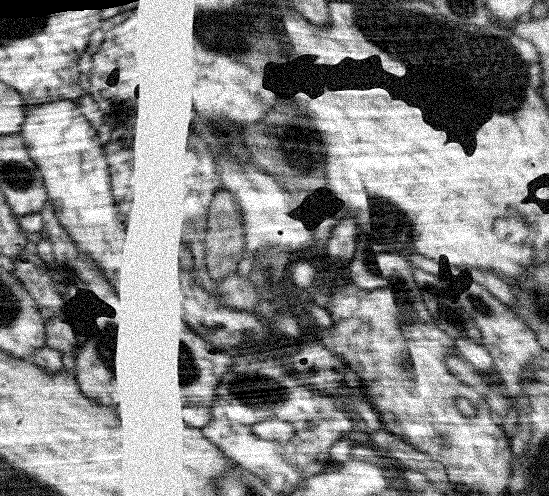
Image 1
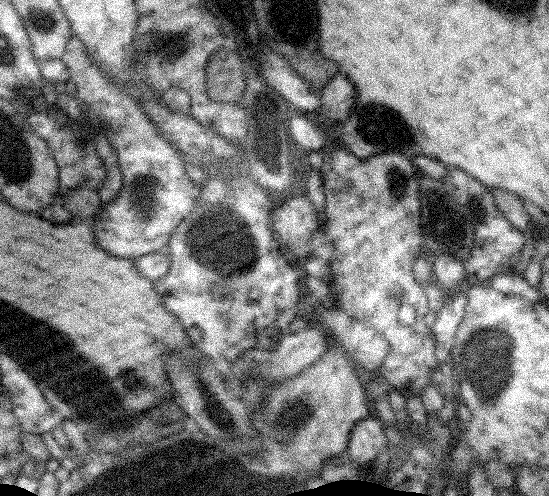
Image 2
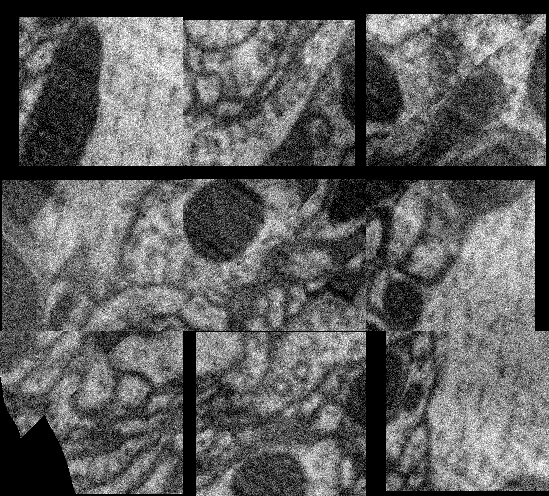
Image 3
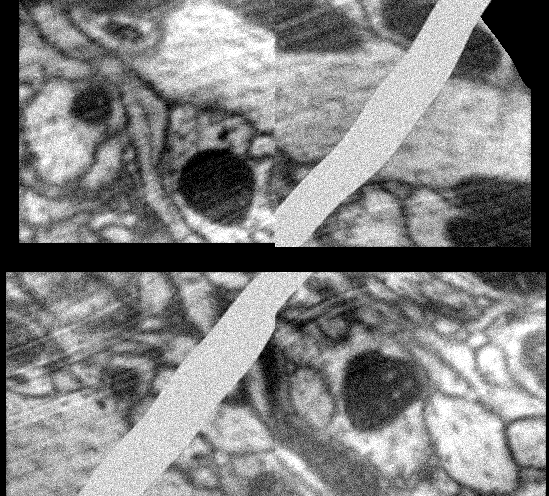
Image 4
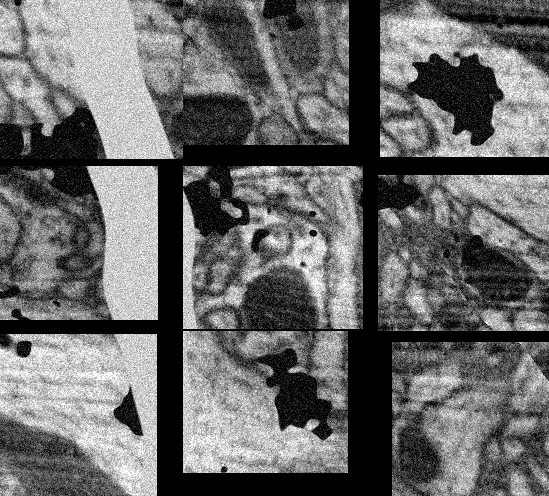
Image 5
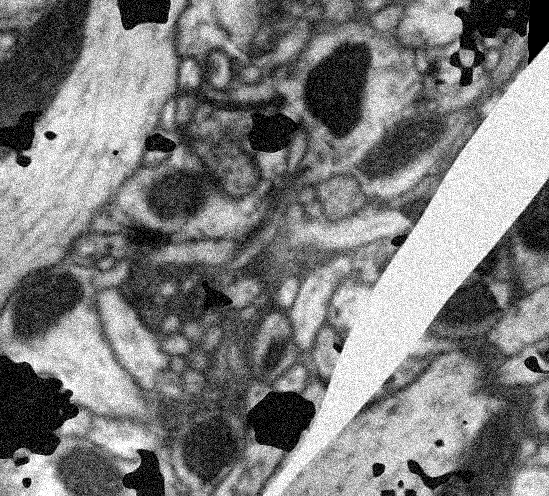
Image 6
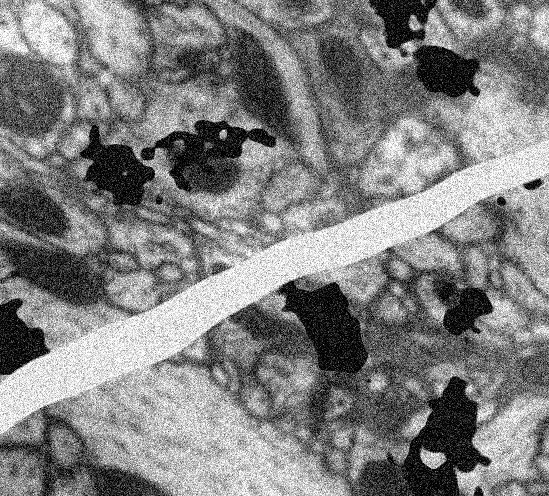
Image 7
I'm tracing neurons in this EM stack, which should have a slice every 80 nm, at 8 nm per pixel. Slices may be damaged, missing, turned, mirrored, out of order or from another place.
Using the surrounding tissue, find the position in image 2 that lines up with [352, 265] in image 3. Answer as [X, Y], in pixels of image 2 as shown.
[325, 174]

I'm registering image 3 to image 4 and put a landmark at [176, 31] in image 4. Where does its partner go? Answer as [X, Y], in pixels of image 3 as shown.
[61, 276]

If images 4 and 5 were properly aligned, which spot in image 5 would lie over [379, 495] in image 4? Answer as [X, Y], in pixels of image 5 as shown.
[216, 4]

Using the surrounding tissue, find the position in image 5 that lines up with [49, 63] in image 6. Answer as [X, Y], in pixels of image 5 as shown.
[74, 478]

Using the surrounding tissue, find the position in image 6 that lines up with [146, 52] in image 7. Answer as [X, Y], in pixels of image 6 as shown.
[438, 35]

